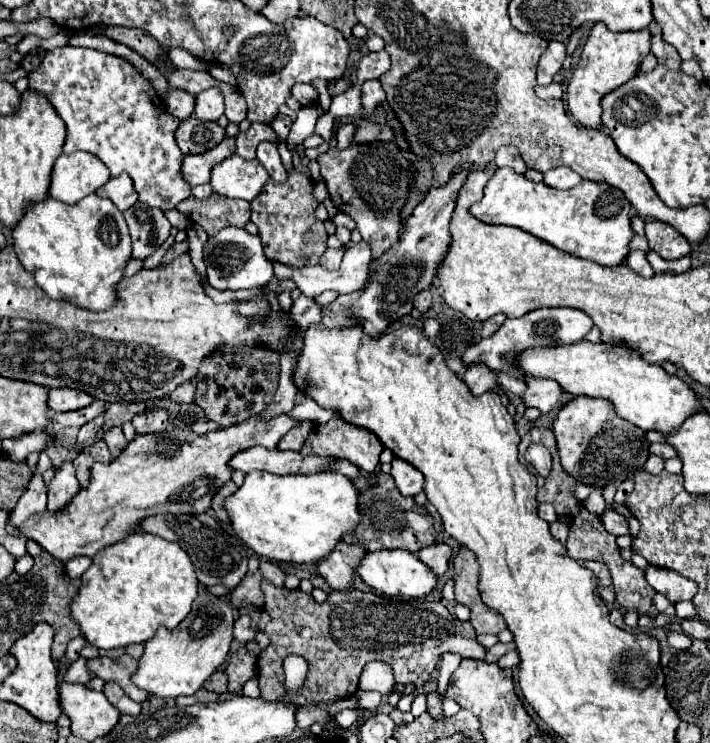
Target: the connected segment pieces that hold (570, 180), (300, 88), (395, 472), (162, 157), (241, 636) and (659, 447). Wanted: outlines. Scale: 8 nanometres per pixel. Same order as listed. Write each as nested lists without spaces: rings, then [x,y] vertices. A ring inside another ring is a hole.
[[[552,168],[548,172],[544,172],[544,180],[542,180],[546,186],[550,188],[556,188],[556,190],[570,190],[572,186],[580,184],[582,178],[576,176],[576,172],[572,172],[570,168]]]
[[[296,84],[296,86],[292,88],[292,96],[294,96],[302,106],[308,106],[312,100],[318,98],[316,90],[314,90],[310,84]]]
[[[394,458],[390,474],[396,482],[396,488],[402,492],[402,496],[416,496],[418,492],[422,492],[424,476],[412,464],[408,464],[406,460]]]
[[[64,46],[48,50],[40,68],[28,74],[28,80],[32,90],[50,98],[66,124],[64,154],[82,150],[100,158],[112,176],[126,172],[134,182],[138,200],[162,212],[188,198],[190,184],[180,180],[180,160],[184,154],[176,148],[174,140],[180,120],[164,112],[164,104],[156,102],[152,84],[130,62],[92,48]],[[138,108],[140,114],[136,112]]]
[[[240,616],[236,620],[236,624],[234,624],[234,638],[238,642],[244,642],[244,644],[256,638],[256,626],[254,626],[250,616]]]
[[[666,442],[650,444],[650,452],[652,452],[652,454],[658,454],[658,456],[662,456],[662,458],[674,458],[674,456],[676,456],[676,450],[674,450],[670,444],[666,444]]]

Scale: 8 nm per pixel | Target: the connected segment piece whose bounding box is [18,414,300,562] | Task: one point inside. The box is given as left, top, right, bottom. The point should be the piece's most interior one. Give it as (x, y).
(177, 472)

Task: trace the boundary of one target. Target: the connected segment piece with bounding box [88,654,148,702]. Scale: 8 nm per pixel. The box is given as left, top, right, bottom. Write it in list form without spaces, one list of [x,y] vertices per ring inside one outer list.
[[[128,654],[120,660],[110,660],[110,658],[88,660],[88,670],[92,670],[98,678],[102,678],[106,682],[108,680],[118,682],[134,702],[144,702],[144,700],[148,700],[148,692],[140,690],[132,682],[132,672],[136,672],[136,668],[138,668],[138,660],[130,658]]]

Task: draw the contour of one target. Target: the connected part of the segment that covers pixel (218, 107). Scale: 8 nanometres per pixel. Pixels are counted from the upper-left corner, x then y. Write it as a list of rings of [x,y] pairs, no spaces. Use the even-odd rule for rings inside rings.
[[[214,86],[214,88],[202,90],[202,92],[196,96],[194,114],[196,114],[196,118],[200,118],[200,120],[216,122],[216,120],[224,114],[224,98],[222,98],[220,88]]]

